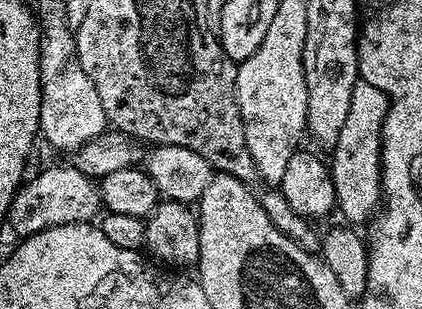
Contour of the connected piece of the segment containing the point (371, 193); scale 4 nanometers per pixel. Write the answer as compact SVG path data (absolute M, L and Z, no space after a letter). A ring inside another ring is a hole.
M358 80L353 87L352 98L349 103L348 117L344 126L338 132L337 143L331 147L332 157L329 157L329 168L333 179L336 210L353 225L368 222L374 216L382 200L382 185L380 183L380 155L382 153L382 135L385 115L388 111L389 100L387 93L381 91L379 85L365 80Z

